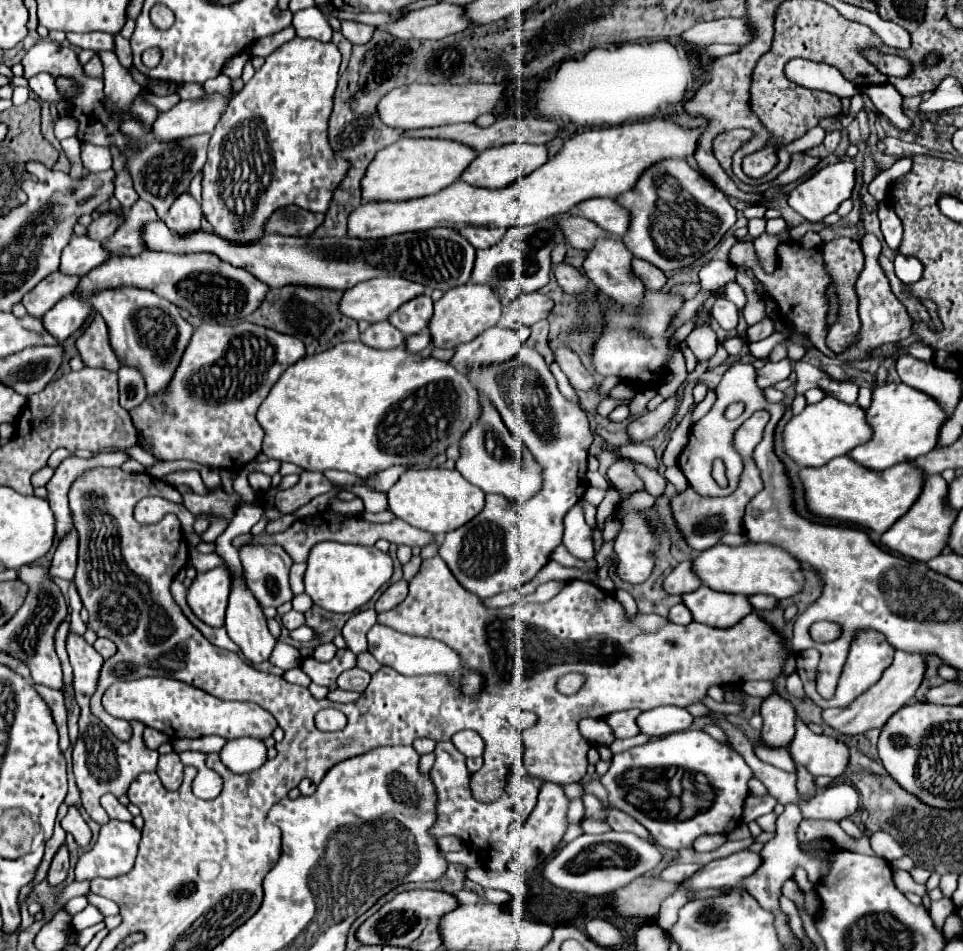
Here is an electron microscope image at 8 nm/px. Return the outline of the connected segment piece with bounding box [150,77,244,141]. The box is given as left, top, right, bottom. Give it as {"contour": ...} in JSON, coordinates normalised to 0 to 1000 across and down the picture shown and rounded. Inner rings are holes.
{"contour":[[[251,81],[241,83],[241,98],[228,100],[228,98],[212,98],[208,104],[199,106],[187,106],[183,113],[179,113],[172,119],[166,119],[156,144],[164,148],[177,148],[183,144],[195,144],[195,142],[208,142],[208,140],[220,140],[226,131],[233,115],[237,113],[239,104],[253,91]]]}

